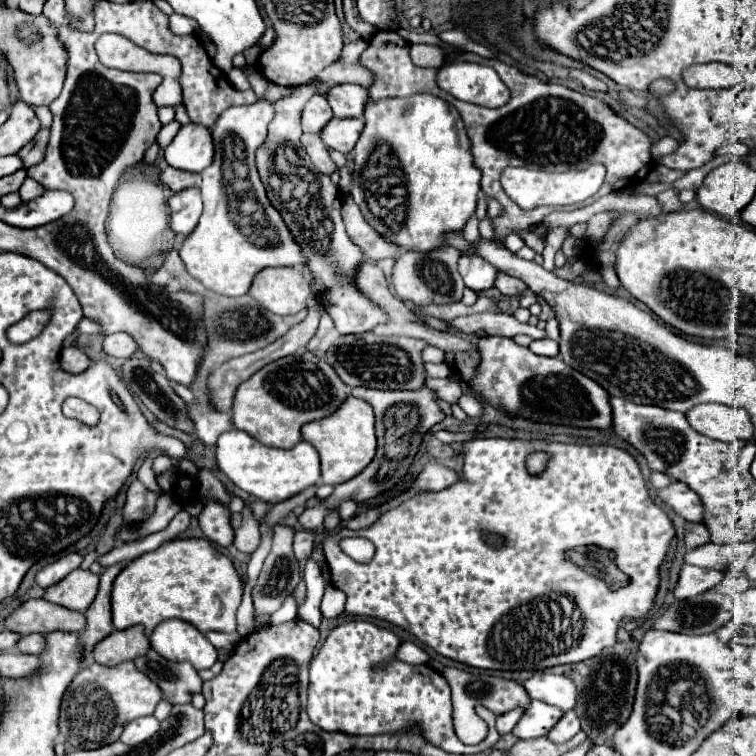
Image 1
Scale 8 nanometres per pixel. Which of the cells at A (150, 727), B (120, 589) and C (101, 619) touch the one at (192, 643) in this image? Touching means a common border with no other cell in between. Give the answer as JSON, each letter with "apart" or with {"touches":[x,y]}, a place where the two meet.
{"A":"apart","B":{"touches":[181,620]},"C":"apart"}

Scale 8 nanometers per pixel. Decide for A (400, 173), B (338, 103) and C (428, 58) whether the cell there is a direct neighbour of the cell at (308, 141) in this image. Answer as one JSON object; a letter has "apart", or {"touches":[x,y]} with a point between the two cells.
{"A":"apart","B":"apart","C":"apart"}

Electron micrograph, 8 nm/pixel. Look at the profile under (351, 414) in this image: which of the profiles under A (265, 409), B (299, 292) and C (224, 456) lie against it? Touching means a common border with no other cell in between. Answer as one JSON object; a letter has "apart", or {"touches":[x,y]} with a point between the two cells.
{"A":{"touches":[327,415]},"B":"apart","C":{"touches":[311,444]}}

